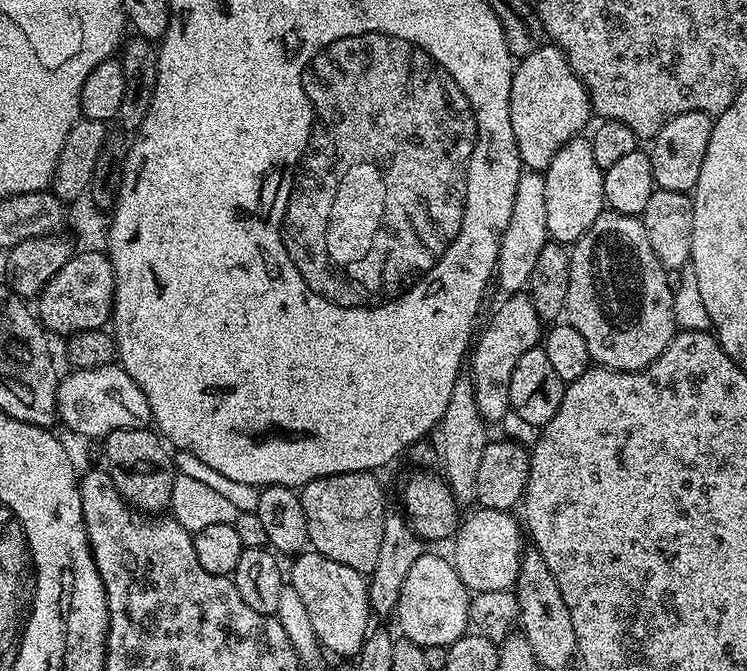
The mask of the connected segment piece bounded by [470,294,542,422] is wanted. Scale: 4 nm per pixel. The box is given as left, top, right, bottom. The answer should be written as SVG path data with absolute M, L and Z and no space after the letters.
M512 294L500 304L500 309L492 316L488 325L479 329L470 352L470 375L474 386L474 402L478 402L478 410L486 422L500 420L510 412L510 377L514 374L514 366L518 366L518 358L526 354L526 350L537 347L542 340L542 322L538 318L538 310L534 310L532 297L527 294Z

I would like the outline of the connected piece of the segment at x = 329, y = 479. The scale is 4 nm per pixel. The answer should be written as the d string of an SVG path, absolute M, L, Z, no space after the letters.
M343 472L311 480L299 489L309 545L326 558L365 574L378 566L386 515L384 488L374 477L372 472Z

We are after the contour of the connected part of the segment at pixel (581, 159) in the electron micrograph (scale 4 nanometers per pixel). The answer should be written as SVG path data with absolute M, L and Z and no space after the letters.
M577 138L566 142L566 146L554 154L550 166L544 169L542 175L546 182L546 226L549 237L555 243L565 246L575 244L606 211L604 174L605 169L594 162L591 139Z

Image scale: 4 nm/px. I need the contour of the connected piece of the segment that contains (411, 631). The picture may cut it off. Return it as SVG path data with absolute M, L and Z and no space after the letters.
M432 550L425 551L414 566L406 573L406 582L402 582L402 594L398 598L398 606L394 620L400 623L403 639L411 644L419 644L421 648L440 646L447 648L458 638L469 631L468 587L458 578L456 567L447 555L435 556Z

